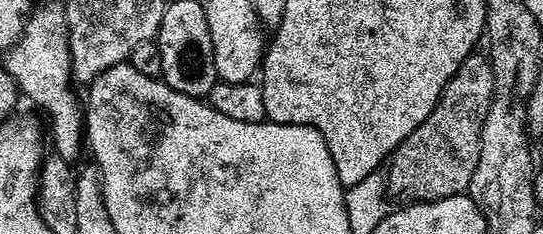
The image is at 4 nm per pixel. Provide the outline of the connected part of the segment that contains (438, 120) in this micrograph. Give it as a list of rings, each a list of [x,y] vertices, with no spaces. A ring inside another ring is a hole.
[[[473,52],[454,73],[433,112],[395,149],[385,170],[385,193],[399,204],[432,202],[467,194],[481,151],[481,130],[492,96],[495,77],[490,59]]]

